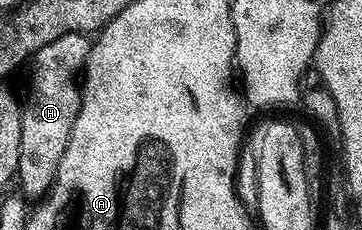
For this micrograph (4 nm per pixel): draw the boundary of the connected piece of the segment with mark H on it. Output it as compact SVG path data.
M83 32L59 34L50 40L31 59L32 87L28 90L28 99L22 102L22 144L18 152L18 183L32 200L52 186L54 176L58 172L58 164L62 160L62 152L66 152L66 144L70 140L70 132L74 128L74 120L80 111L80 92L78 79L81 77L85 62L88 61L90 49L89 35Z

